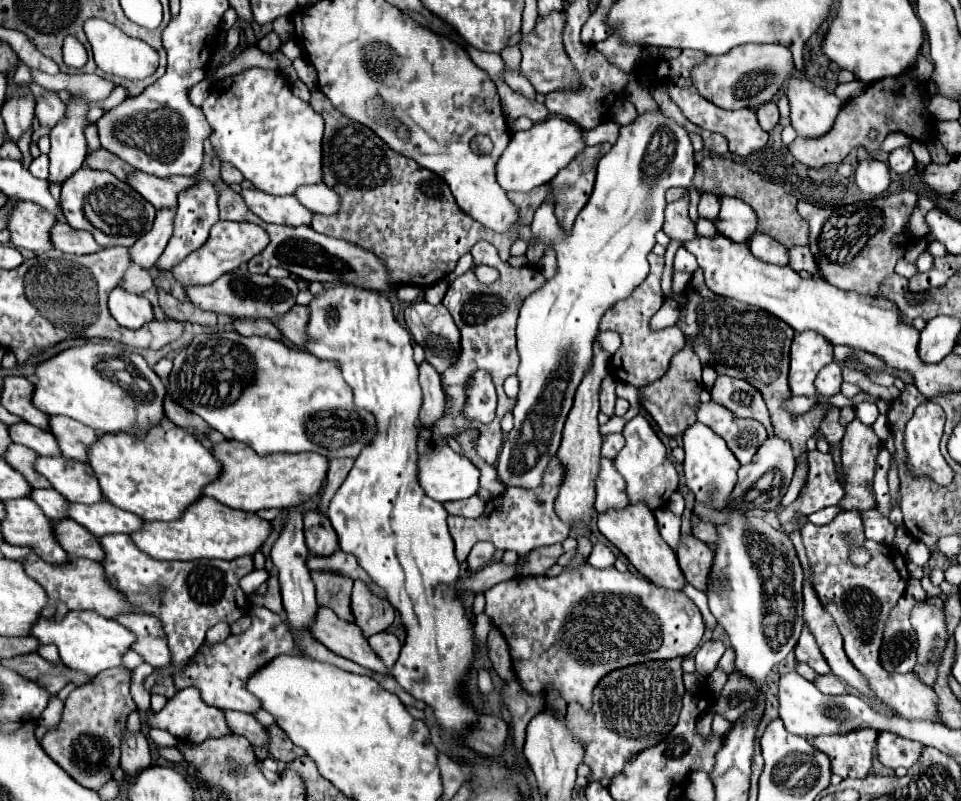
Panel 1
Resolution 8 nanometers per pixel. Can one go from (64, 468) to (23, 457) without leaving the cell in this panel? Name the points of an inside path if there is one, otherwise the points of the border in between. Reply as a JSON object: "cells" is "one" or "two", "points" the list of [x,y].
{"cells":"two","points":[[39,456],[34,467],[40,475],[43,475],[50,481],[52,488]]}

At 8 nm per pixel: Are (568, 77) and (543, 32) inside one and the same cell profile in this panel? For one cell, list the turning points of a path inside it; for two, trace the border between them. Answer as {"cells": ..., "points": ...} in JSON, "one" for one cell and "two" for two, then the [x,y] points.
{"cells":"one","points":[[552,55]]}

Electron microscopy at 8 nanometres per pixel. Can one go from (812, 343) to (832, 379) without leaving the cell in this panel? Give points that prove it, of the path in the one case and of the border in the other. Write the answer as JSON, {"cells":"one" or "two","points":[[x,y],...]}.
{"cells":"two","points":[[817,397],[814,381],[818,373],[835,360]]}

